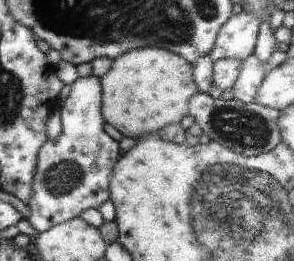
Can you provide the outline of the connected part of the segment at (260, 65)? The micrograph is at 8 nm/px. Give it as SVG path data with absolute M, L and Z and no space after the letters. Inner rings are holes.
M254 54L242 60L237 80L232 88L234 98L242 103L253 103L268 69L268 65Z

